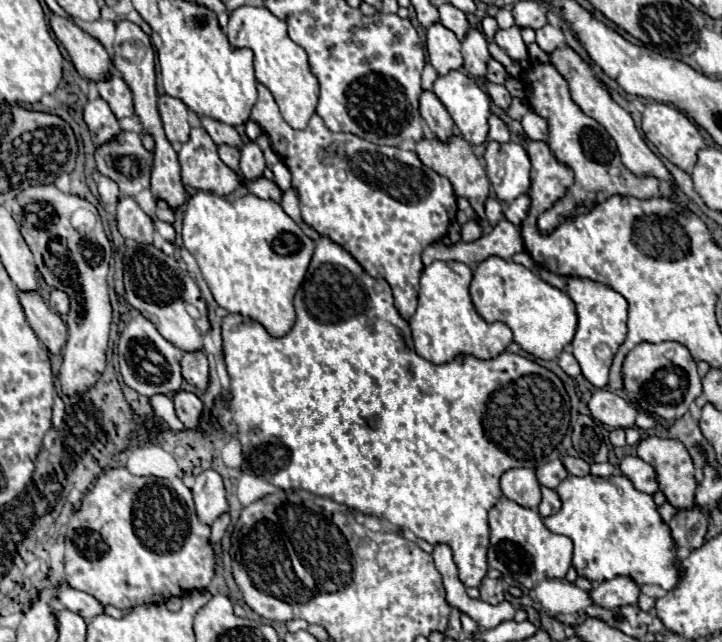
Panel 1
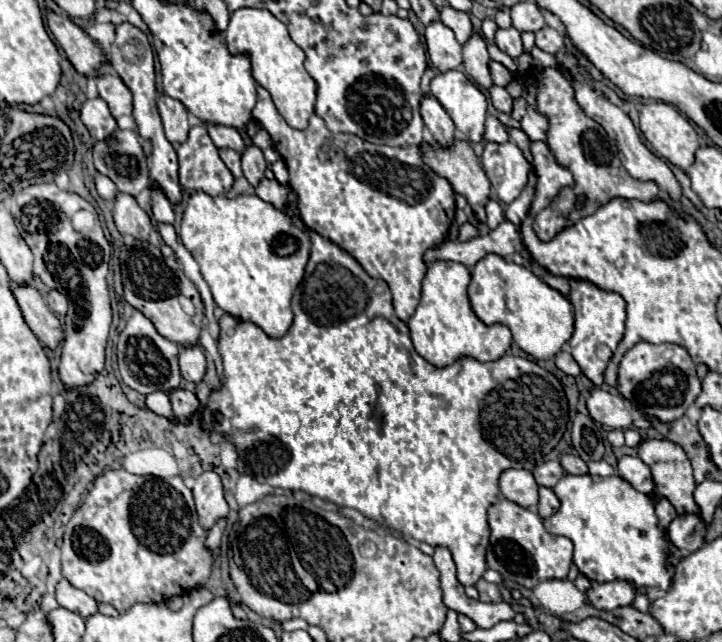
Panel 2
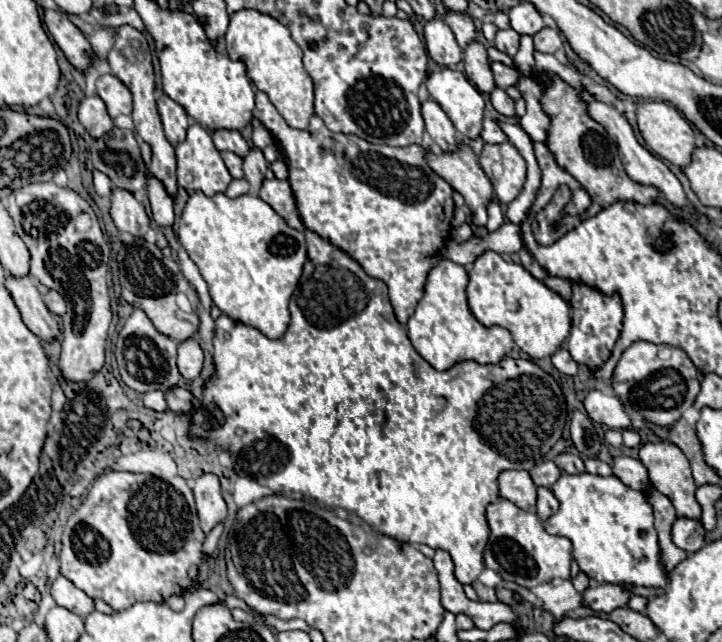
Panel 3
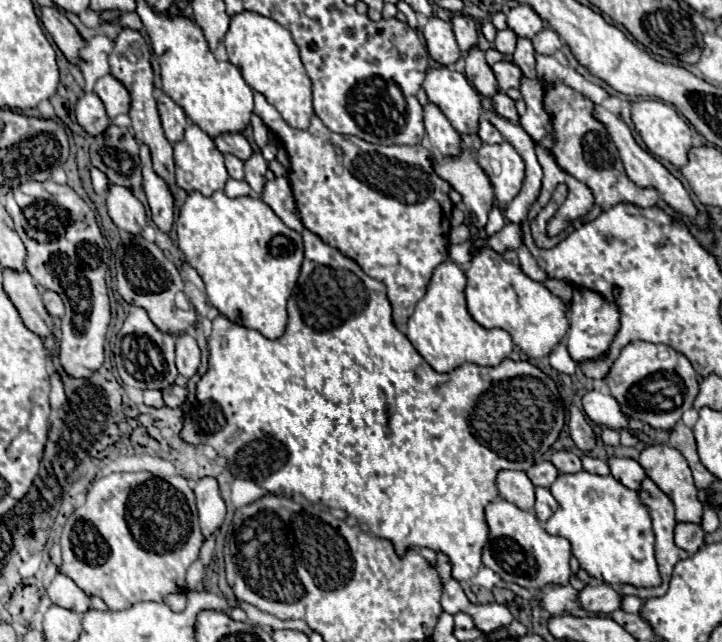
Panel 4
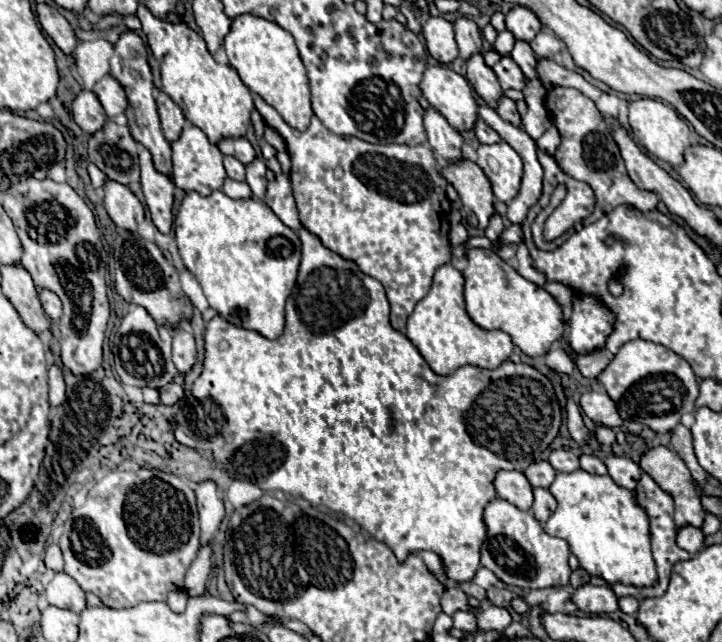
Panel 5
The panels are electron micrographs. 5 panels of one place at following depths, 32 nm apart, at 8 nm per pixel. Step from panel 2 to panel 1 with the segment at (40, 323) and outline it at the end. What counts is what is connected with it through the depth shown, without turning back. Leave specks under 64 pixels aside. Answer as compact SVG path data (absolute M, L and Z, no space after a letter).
M18 290L18 298L34 334L40 338L40 342L44 342L44 346L52 354L58 354L64 348L66 324L60 320L60 316L56 316L56 312L50 310L50 306L38 292Z

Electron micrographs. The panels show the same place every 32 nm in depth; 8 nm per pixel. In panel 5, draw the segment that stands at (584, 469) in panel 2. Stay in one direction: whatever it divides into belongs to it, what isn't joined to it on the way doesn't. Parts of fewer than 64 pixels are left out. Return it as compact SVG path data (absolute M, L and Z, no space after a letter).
M552 450L548 456L548 462L558 472L574 472L578 470L578 456L574 456L570 450Z

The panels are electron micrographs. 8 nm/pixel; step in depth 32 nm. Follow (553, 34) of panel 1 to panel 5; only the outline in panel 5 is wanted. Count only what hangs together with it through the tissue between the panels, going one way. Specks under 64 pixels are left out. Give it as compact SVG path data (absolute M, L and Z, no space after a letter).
M542 30L530 42L530 48L538 58L554 58L562 50L562 40L558 36L552 36L552 32Z

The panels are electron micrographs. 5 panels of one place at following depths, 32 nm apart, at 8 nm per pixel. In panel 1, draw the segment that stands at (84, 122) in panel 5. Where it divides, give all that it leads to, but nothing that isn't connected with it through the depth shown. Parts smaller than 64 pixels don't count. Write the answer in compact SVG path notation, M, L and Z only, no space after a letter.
M100 98L86 102L84 122L88 124L94 144L104 144L112 136L116 136L116 132L122 130L116 116L112 116L112 110L108 108L108 104L104 104L104 100L100 100Z

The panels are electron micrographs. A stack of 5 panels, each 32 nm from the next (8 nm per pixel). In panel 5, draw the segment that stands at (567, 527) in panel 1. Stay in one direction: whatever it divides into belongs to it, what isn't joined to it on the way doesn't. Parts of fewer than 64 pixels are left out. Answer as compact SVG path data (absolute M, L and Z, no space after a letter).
M574 470L568 474L556 472L556 478L548 490L556 498L558 508L544 524L544 532L566 540L570 552L578 556L580 568L584 568L590 576L604 578L608 584L656 584L648 514L636 504L632 490L616 486L610 476L594 476L584 470Z

